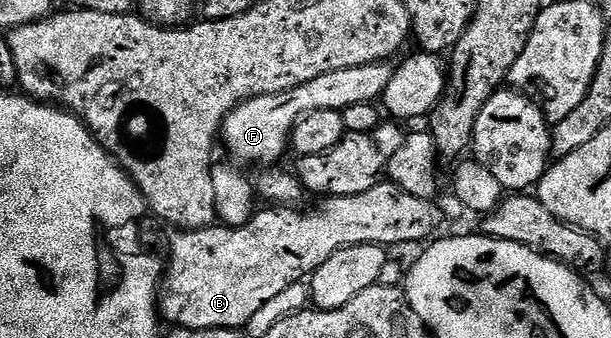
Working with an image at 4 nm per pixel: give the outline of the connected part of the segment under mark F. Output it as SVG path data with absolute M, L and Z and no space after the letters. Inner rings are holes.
M387 62L349 66L349 70L333 70L333 74L321 74L321 78L313 78L313 82L305 82L288 92L258 96L243 104L236 104L232 107L231 113L223 119L222 143L223 140L227 143L232 156L230 159L240 160L235 161L240 165L278 165L275 163L282 158L283 151L285 153L288 151L295 123L303 119L307 113L326 108L342 110L354 104L374 105L389 86L389 78L393 78L394 73L395 68Z

